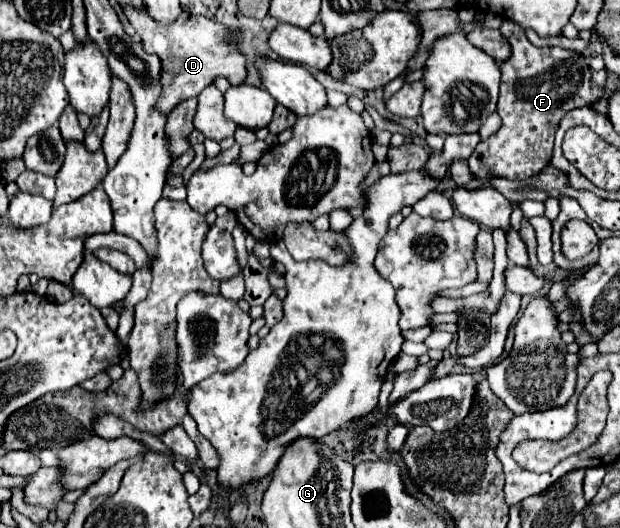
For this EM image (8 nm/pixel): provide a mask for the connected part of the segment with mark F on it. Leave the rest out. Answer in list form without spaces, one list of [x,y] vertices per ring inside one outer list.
[[[510,19],[503,20],[500,31],[512,47],[510,59],[500,65],[502,85],[498,115],[502,117],[502,127],[474,149],[468,163],[472,173],[480,179],[500,175],[504,179],[522,181],[548,165],[560,119],[576,107],[588,107],[598,101],[602,89],[590,85],[590,67],[584,55],[554,45],[534,47],[526,39],[524,29]]]

